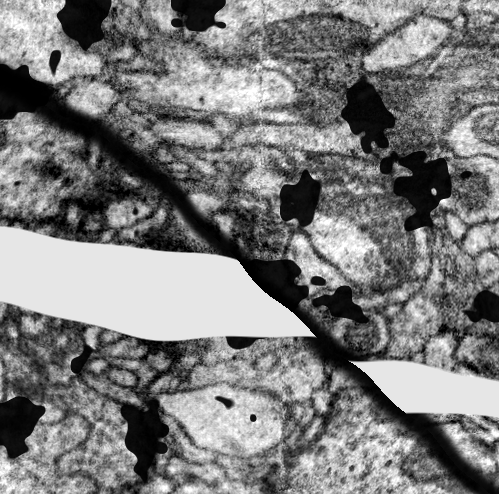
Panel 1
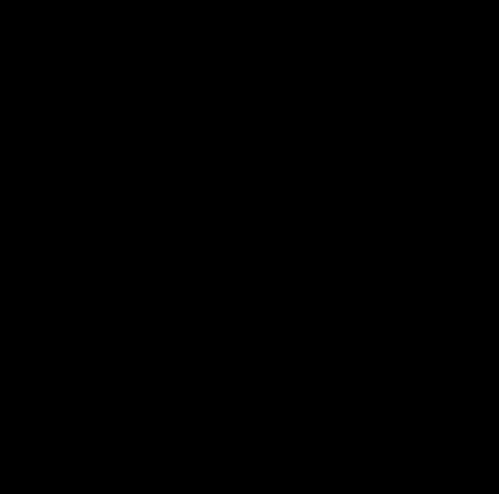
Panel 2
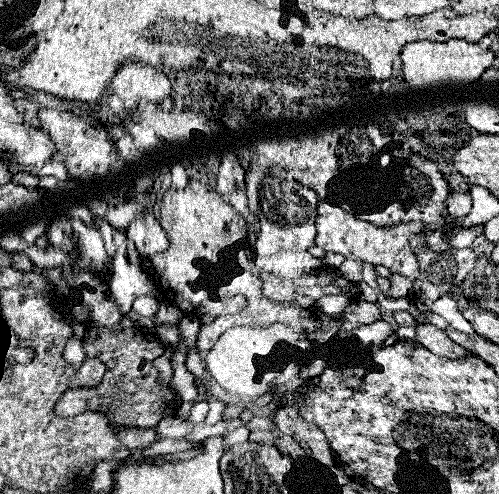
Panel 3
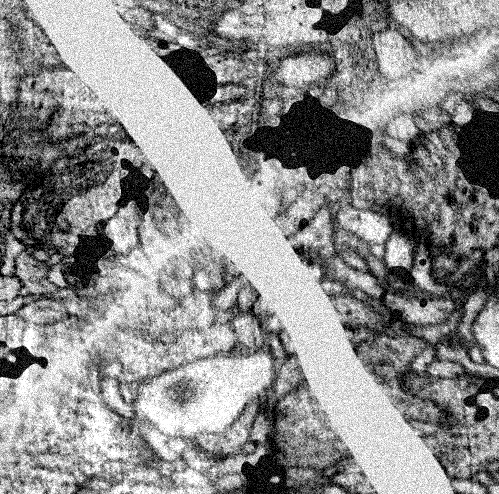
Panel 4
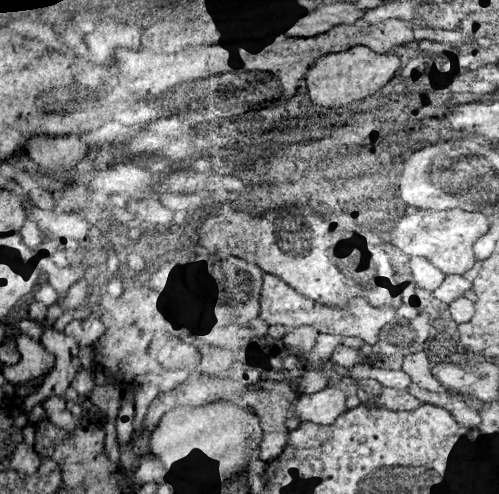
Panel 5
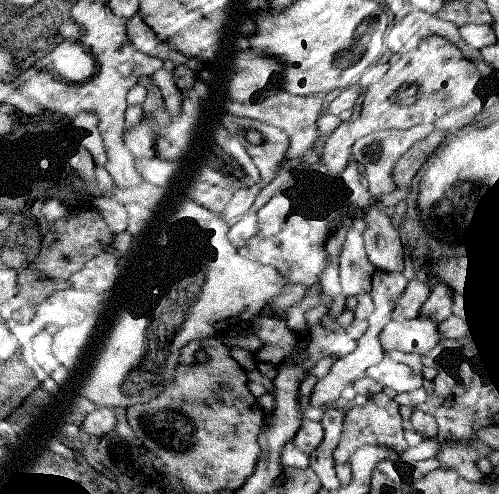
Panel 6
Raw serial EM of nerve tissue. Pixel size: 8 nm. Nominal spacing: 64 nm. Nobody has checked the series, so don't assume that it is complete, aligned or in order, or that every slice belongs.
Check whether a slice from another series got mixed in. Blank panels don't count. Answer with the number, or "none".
6

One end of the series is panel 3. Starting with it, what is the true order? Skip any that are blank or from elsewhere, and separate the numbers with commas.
3, 5, 1, 4

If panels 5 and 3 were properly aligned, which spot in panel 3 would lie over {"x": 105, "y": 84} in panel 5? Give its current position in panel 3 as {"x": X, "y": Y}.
{"x": 192, "y": 14}

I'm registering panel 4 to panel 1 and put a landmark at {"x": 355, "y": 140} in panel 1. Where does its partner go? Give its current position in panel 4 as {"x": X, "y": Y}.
{"x": 92, "y": 101}

